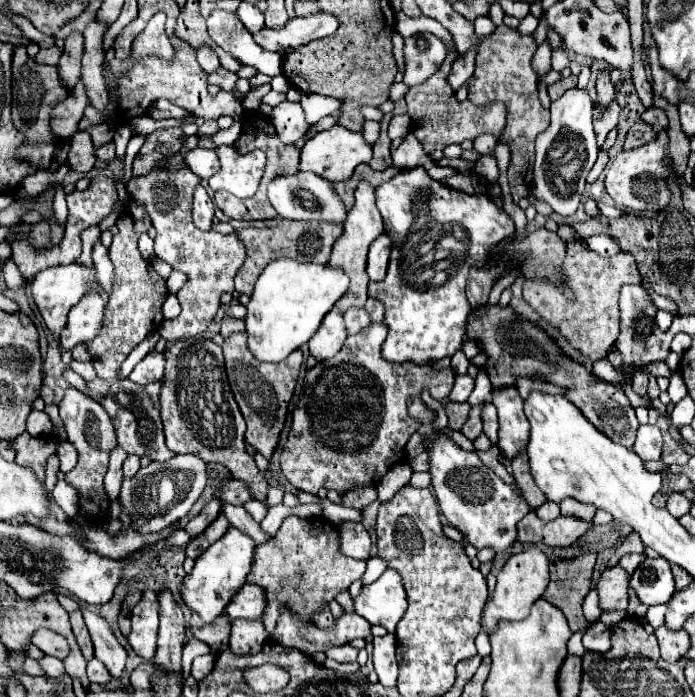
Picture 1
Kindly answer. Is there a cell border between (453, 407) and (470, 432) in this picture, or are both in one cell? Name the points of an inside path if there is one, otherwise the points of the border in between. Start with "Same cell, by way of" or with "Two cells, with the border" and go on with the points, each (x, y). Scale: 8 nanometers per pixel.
Two cells, with the border (461, 430), (463, 428), (463, 425), (466, 423), (470, 410), (473, 407)

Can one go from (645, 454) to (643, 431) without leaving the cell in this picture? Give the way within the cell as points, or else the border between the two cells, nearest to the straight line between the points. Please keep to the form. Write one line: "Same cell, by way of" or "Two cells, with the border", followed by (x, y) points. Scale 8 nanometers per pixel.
Same cell, by way of (647, 443)

